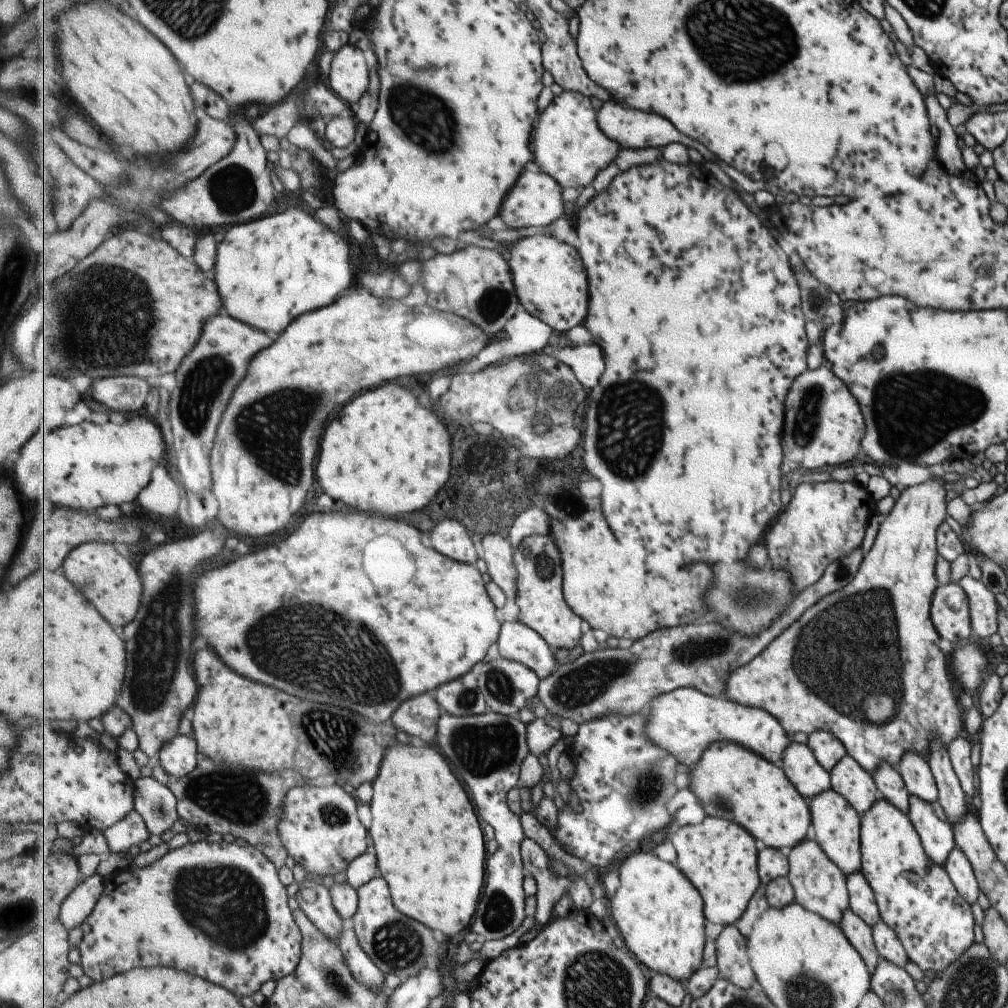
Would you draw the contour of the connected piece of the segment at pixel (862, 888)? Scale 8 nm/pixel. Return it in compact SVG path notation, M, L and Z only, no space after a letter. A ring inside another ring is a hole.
M861 871L847 876L848 906L870 928L880 919L873 891Z

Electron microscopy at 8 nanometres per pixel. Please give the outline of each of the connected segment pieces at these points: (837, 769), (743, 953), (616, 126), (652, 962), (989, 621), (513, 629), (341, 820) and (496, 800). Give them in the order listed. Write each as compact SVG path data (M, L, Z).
M847 752L828 770L828 775L830 788L843 796L857 810L857 814L865 812L879 798L871 774L862 769Z
M727 925L715 941L719 976L742 989L758 986L756 970L748 953L748 939L734 927Z
M615 99L604 101L598 110L600 127L610 139L620 144L623 149L657 149L661 150L665 146L669 146L671 142L678 142L687 148L692 147L700 152L706 160L713 162L715 156L709 148L699 141L693 140L691 137L684 135L677 127L666 117L655 113L646 113L639 109L629 107L626 103L618 103Z
M655 852L629 855L619 868L619 880L620 887L608 905L629 951L651 970L689 980L704 966L704 895L678 865L664 861Z
M963 576L958 585L964 590L968 600L970 628L979 641L986 642L997 628L997 603L995 595L981 581Z
M521 621L505 622L496 643L499 656L525 663L541 680L550 677L559 666L552 646Z
M335 782L329 787L306 784L293 787L284 798L280 839L288 854L315 878L346 872L356 858L369 848L369 828L361 822L356 796Z
M443 712L438 722L438 746L443 754L453 762L455 770L461 774L463 782L469 786L473 802L485 824L495 830L497 850L489 857L488 881L482 896L473 926L469 931L479 934L479 940L499 940L513 934L525 920L526 900L523 890L523 858L521 844L525 840L525 830L521 818L507 804L507 794L513 787L518 787L520 772L524 760L528 757L527 726L516 716L487 712L480 715L457 716Z

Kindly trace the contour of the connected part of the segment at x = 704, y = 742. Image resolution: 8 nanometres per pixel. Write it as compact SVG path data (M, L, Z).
M681 687L660 694L647 706L648 737L659 747L672 754L678 762L690 768L698 764L701 755L717 741L736 742L763 755L769 762L782 760L784 750L790 745L791 734L769 711L748 707L721 696L709 695L693 687Z

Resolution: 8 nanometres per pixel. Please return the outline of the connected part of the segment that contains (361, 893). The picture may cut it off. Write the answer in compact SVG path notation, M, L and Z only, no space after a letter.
M378 874L358 890L358 911L352 920L360 945L385 973L394 974L403 982L423 972L426 965L439 954L444 940L427 925L409 918L397 910L392 891L384 875Z

